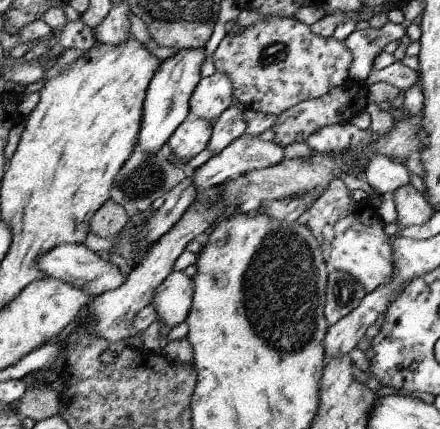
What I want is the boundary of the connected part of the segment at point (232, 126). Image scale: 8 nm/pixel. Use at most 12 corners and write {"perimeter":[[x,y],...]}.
{"perimeter":[[241,102],[212,122],[206,149],[218,154],[245,133]]}

